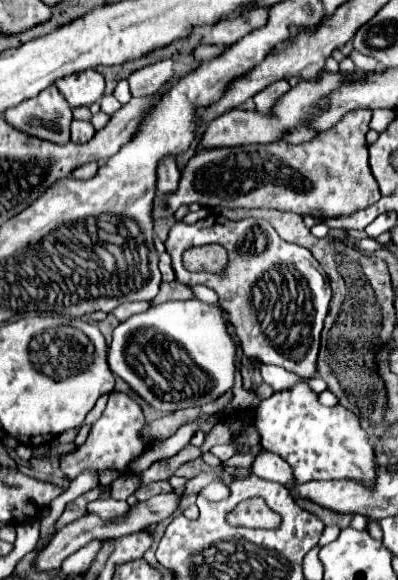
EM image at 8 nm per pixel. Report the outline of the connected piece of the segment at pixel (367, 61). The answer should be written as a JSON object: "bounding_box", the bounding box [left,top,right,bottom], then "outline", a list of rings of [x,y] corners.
{"bounding_box":[349,50,377,70],"outline":[[[353,50],[349,56],[351,56],[351,60],[355,60],[357,68],[363,68],[363,70],[375,70],[377,68],[377,60],[373,56],[365,56],[357,50]]]}

